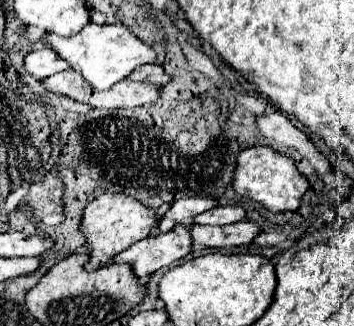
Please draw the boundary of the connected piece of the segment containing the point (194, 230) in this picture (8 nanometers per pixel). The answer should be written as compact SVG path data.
M239 221L231 225L191 225L189 227L193 243L199 243L209 249L221 249L221 247L241 247L249 245L255 235L259 235L259 227L249 221Z

